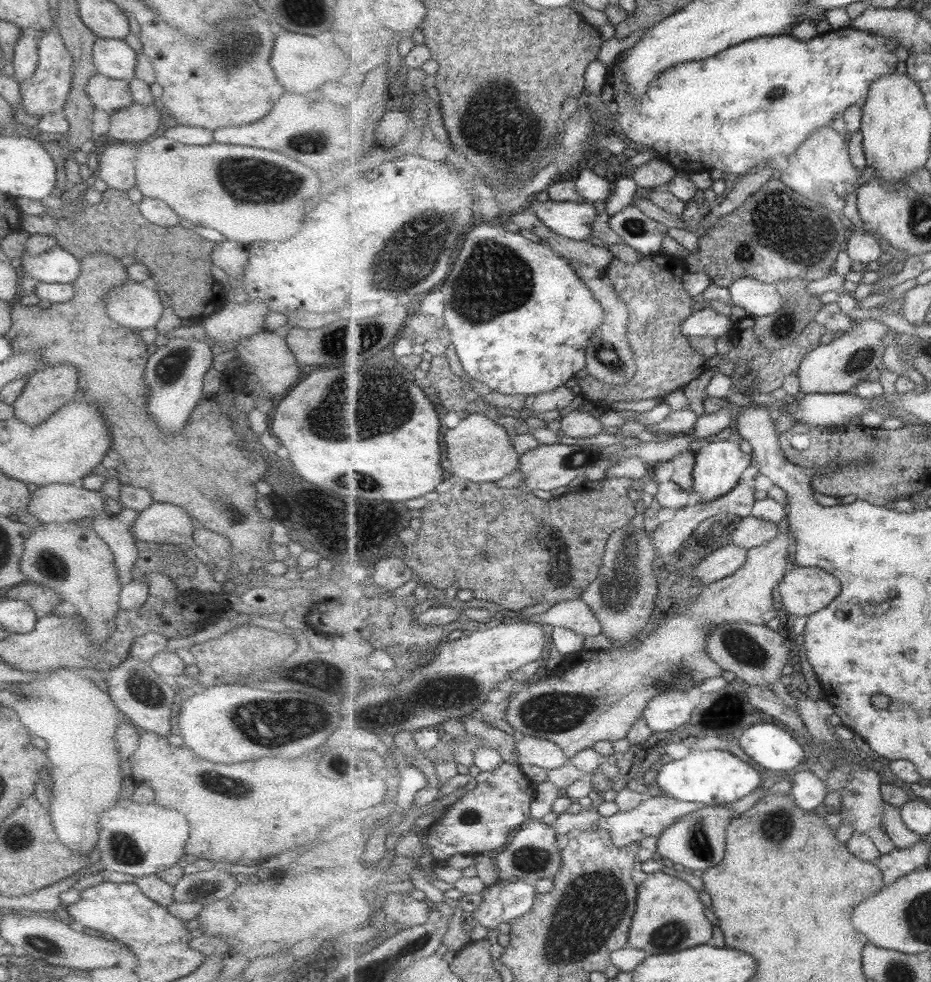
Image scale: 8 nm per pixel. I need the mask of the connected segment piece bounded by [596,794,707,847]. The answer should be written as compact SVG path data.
M664 794L656 797L648 797L640 807L633 811L621 811L611 817L600 819L600 826L596 827L596 831L598 829L608 830L608 832L614 836L614 840L618 846L627 847L632 843L639 842L650 836L661 837L666 830L674 826L676 822L680 822L680 820L687 817L688 814L692 814L692 812L702 810L702 808L706 807L704 803L683 801L669 795L665 796Z

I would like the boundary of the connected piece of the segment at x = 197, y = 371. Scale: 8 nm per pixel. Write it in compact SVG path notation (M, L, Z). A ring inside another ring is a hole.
M169 337L169 342L149 357L144 372L148 385L148 413L164 433L178 433L190 419L190 413L206 394L202 391L204 374L213 366L215 350L206 341Z

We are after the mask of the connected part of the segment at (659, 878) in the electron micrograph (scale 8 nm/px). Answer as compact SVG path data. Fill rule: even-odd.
M665 872L649 874L639 886L637 916L631 930L629 946L646 950L650 955L676 954L708 944L716 934L716 926L706 916L706 904L700 892L688 881Z

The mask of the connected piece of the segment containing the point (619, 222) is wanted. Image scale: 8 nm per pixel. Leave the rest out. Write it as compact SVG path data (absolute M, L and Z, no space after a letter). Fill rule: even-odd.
M632 205L611 218L611 227L626 244L646 257L661 254L670 227L650 219L644 210Z

